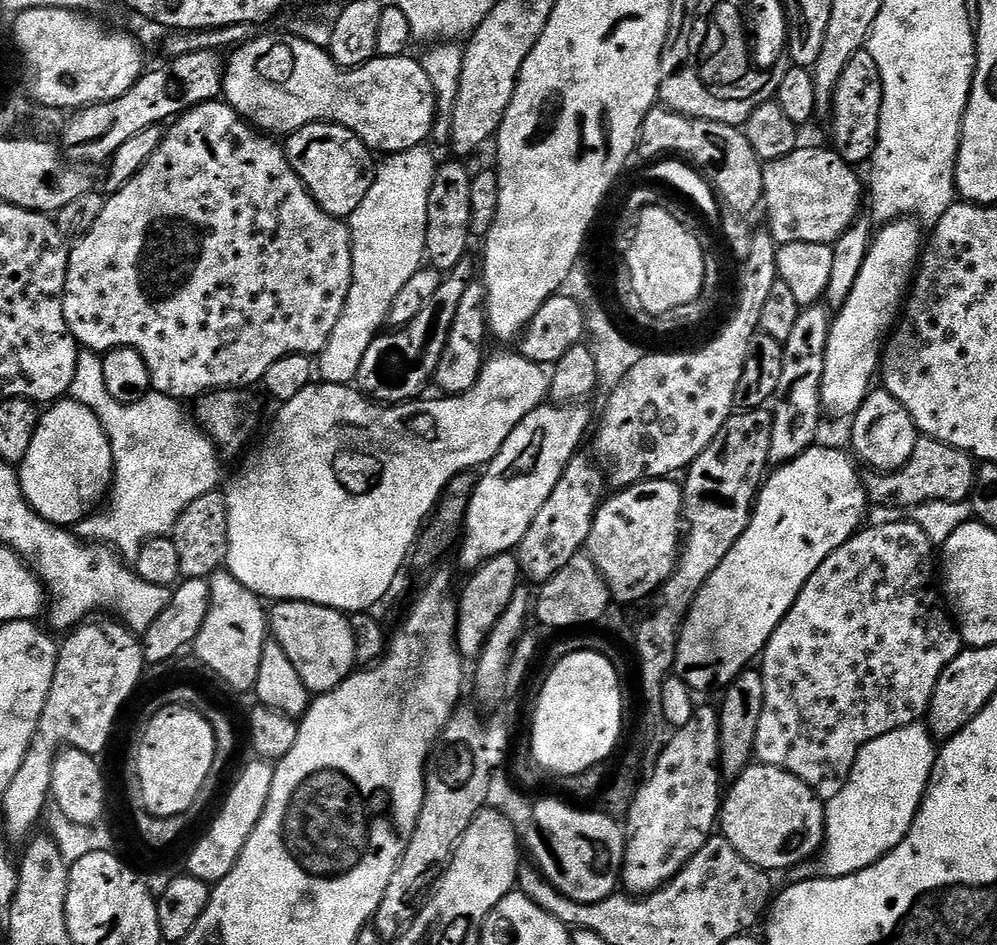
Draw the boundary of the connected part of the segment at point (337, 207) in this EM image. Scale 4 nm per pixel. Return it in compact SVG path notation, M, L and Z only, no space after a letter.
M317 123L306 125L287 137L286 155L290 166L298 174L298 178L308 189L308 193L320 204L322 210L337 218L351 218L354 210L362 206L362 198L370 190L374 179L374 159L370 149L350 129L341 124Z

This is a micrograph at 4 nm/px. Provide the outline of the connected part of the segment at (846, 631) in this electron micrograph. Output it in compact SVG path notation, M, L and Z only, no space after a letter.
M901 522L888 525L874 525L865 527L863 530L857 532L855 536L851 536L845 544L838 546L838 550L834 550L834 554L830 554L830 558L826 558L826 562L822 562L822 566L818 566L818 570L814 570L812 577L802 586L802 590L798 594L794 606L786 614L786 618L782 618L782 622L776 627L774 634L768 639L768 644L764 647L762 653L762 661L764 660L764 668L762 667L762 675L764 677L764 701L762 702L762 718L758 718L758 738L756 739L756 751L754 753L755 759L759 761L759 763L778 766L782 770L794 774L799 780L806 782L806 786L810 786L810 790L814 790L816 795L826 802L830 798L834 798L834 794L838 794L838 790L842 790L842 786L846 786L846 782L854 770L856 755L860 753L862 746L874 742L874 738L882 738L882 734L890 734L890 730L898 730L902 726L910 726L911 724L923 721L925 717L927 717L928 707L932 701L934 690L938 686L938 678L942 674L942 670L946 670L948 663L962 650L962 641L957 625L954 623L949 609L942 603L942 596L938 591L938 564L937 561L936 564L932 561L932 551L934 551L934 545L931 538L929 538L917 524Z

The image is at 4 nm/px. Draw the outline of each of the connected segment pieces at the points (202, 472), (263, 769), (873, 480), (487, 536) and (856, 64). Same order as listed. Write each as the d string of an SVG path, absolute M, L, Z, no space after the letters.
M81 351L70 396L82 406L89 408L102 422L114 458L114 479L110 489L112 509L109 510L108 516L93 515L81 520L75 525L74 531L85 542L111 546L125 561L135 561L140 545L154 536L168 536L176 525L180 512L186 510L186 506L190 506L194 498L202 498L202 494L217 491L221 457L215 444L189 417L189 421L184 417L184 412L180 409L183 408L181 401L155 390L147 392L142 399L133 404L123 404L110 398L106 390L106 378L102 378L102 359L97 353Z
M259 758L253 759L253 764L248 764L240 772L240 777L232 784L220 813L212 820L208 833L197 842L188 856L187 875L215 886L225 880L234 870L238 858L242 854L244 844L254 834L254 826L262 818L262 810L270 798L270 786L274 786L275 767L269 761Z
M921 435L906 466L893 472L868 470L863 473L862 479L868 499L873 505L906 509L919 504L929 504L931 500L938 502L968 500L976 481L976 469L977 465L968 453L946 442L938 442L934 438Z
M545 402L535 408L506 438L502 450L483 469L477 479L472 495L468 498L468 509L458 544L460 564L467 570L482 567L490 558L503 552L512 552L526 538L534 514L542 510L542 502L550 498L564 468L577 455L580 439L590 428L588 412L583 403L553 404Z
M865 50L850 58L850 66L842 70L842 78L838 78L838 86L832 99L832 140L835 151L846 163L860 166L860 163L871 161L872 152L878 142L880 115L884 101L882 74L878 70L878 62Z

